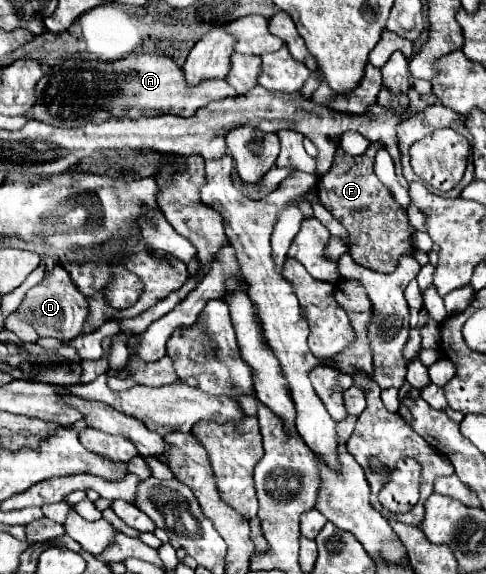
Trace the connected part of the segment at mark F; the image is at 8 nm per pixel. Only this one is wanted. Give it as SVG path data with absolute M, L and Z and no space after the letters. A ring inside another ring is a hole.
M370 145L364 155L352 157L336 149L334 165L328 173L318 177L316 189L320 203L346 227L350 233L350 253L352 259L372 271L392 273L398 265L398 259L414 251L412 235L414 227L408 221L406 211L396 203L390 189L380 183L374 173L374 153L376 145Z

